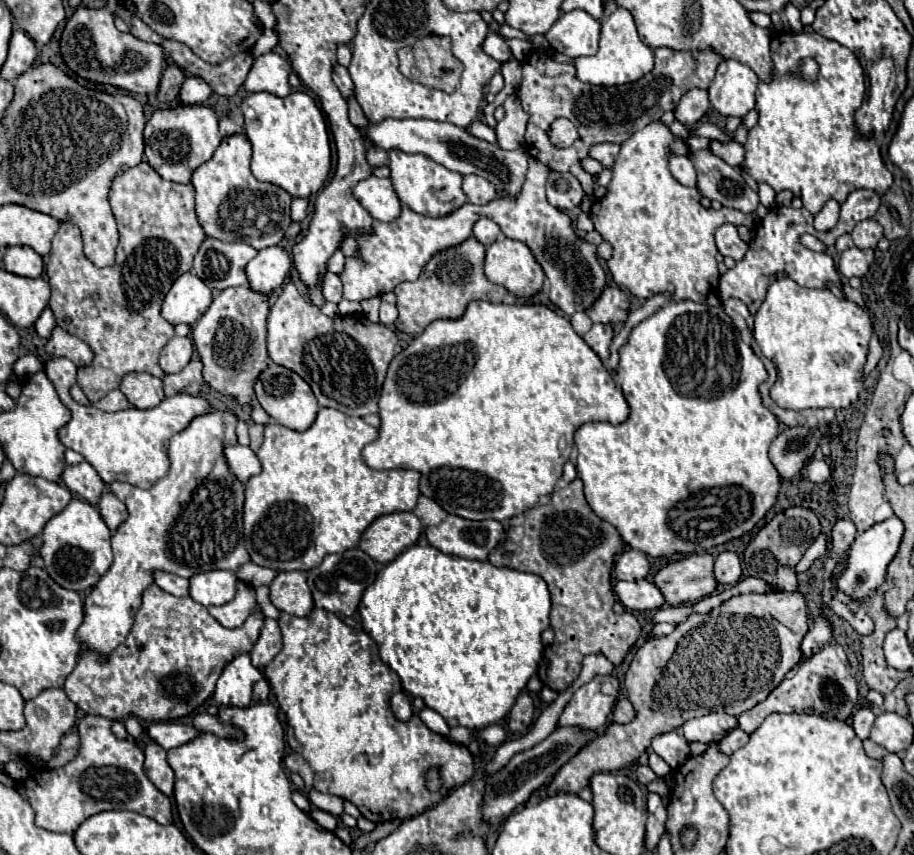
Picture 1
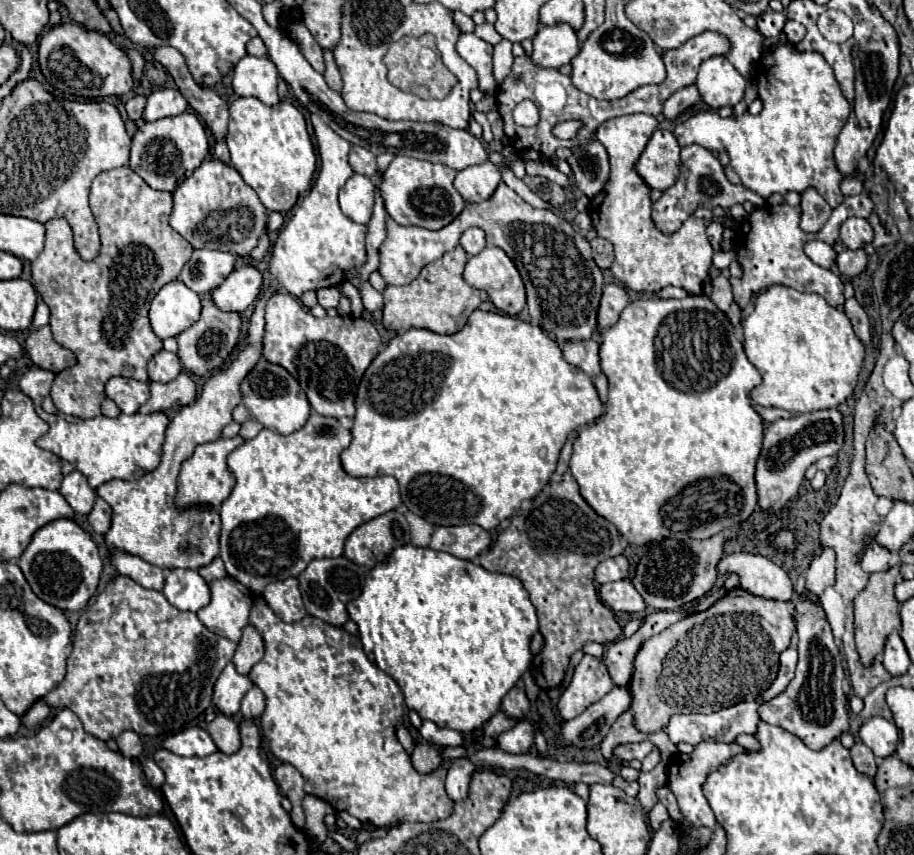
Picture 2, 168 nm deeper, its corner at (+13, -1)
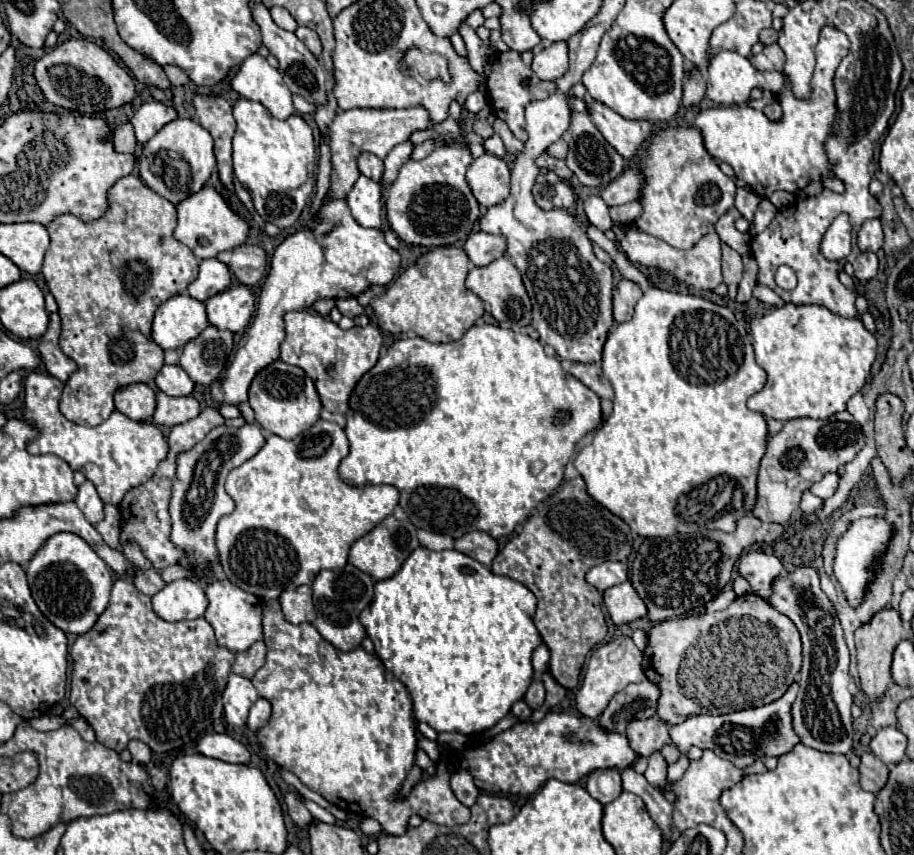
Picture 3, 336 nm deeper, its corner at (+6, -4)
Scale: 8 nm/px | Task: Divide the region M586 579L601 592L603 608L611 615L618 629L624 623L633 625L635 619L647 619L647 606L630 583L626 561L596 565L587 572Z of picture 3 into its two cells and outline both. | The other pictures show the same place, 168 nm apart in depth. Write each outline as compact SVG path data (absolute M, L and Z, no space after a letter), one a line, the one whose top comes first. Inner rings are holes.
M626 561L605 562L592 567L586 579L599 592L629 580L629 567Z
M630 580L606 589L601 595L604 597L603 608L611 615L618 629L624 623L633 625L635 619L647 619L647 606Z

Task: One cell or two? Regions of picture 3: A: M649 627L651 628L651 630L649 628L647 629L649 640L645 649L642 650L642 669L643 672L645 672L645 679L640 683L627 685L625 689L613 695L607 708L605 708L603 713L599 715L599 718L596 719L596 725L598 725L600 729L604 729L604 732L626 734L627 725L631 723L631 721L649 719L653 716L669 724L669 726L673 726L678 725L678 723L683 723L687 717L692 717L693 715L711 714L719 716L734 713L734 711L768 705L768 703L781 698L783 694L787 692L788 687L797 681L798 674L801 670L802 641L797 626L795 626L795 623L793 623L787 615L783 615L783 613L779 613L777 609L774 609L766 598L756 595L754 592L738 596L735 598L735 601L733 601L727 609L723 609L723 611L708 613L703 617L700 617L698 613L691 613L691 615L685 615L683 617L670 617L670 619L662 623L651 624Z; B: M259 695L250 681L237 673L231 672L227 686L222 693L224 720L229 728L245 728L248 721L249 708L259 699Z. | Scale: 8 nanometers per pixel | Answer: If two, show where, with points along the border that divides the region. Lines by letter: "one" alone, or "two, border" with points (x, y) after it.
A: two, border (645, 678), (659, 692), (656, 700), (656, 715)
B: one

